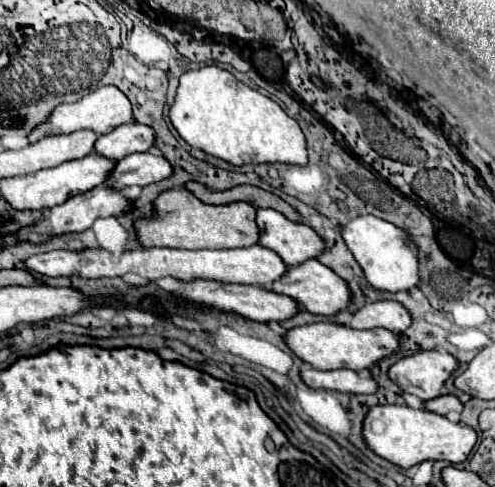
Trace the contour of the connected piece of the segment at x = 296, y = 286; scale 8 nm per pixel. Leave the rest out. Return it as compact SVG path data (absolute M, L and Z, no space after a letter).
M309 259L297 267L289 267L285 275L271 285L271 291L295 299L301 309L315 315L335 315L337 311L345 309L351 301L347 283L341 277L337 277L329 267L321 265L317 259Z

